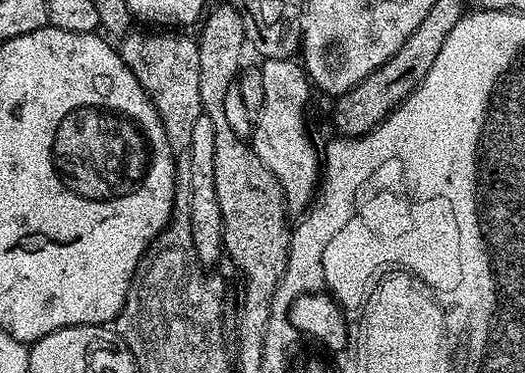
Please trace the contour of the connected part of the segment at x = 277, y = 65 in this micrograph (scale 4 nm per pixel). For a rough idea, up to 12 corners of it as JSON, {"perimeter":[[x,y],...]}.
{"perimeter":[[299,59],[259,65],[264,96],[254,154],[278,178],[289,213],[322,184],[304,121],[310,81]]}

